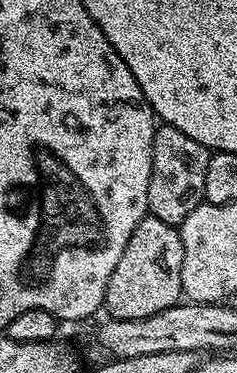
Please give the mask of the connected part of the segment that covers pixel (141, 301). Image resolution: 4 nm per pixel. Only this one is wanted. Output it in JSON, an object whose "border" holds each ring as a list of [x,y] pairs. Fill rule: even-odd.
{"border":[[[152,216],[139,220],[135,232],[131,232],[131,240],[127,240],[127,248],[123,248],[123,256],[119,256],[119,264],[115,264],[115,272],[111,272],[111,280],[107,280],[104,309],[109,310],[108,317],[143,320],[147,316],[155,316],[155,312],[163,312],[163,308],[178,305],[183,298],[182,272],[180,229]]]}

